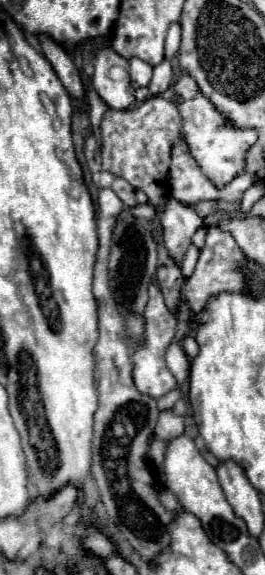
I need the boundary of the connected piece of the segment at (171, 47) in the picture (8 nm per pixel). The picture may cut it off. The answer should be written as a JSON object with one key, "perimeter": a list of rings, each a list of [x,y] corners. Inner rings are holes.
{"perimeter":[[[174,22],[168,29],[165,41],[165,58],[170,60],[179,49],[181,41],[181,27],[178,22]]]}

